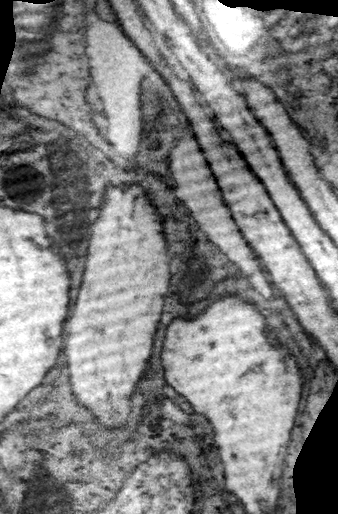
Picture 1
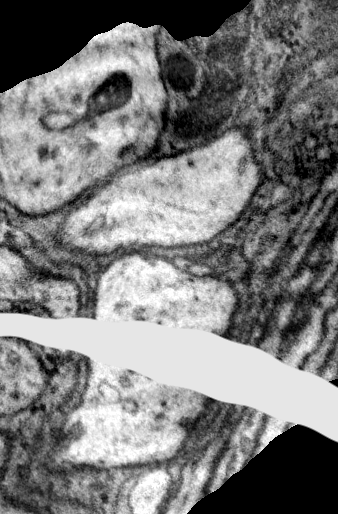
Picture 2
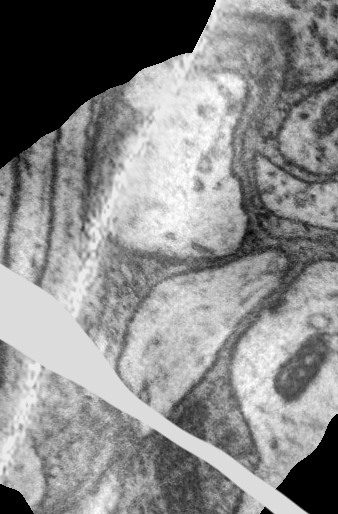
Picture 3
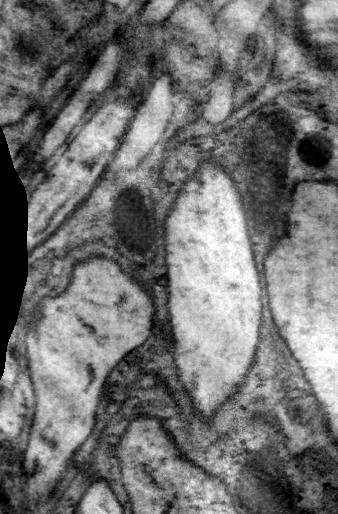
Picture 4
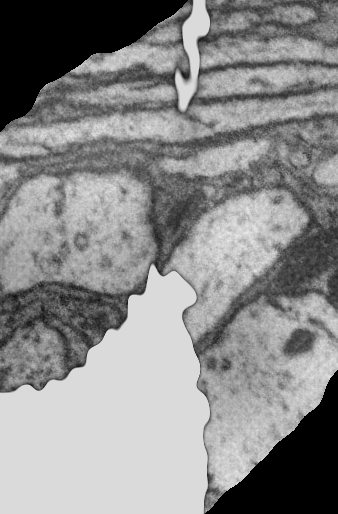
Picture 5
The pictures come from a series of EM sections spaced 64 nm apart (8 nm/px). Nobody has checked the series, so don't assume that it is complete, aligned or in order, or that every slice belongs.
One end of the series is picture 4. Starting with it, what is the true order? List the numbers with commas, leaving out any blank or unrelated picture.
4, 1, 5, 2, 3

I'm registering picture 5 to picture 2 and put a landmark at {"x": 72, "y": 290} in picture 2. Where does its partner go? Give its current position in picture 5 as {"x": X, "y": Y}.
{"x": 113, "y": 315}

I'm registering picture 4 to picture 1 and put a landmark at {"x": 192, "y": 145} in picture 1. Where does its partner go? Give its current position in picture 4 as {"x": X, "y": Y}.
{"x": 152, "y": 93}

